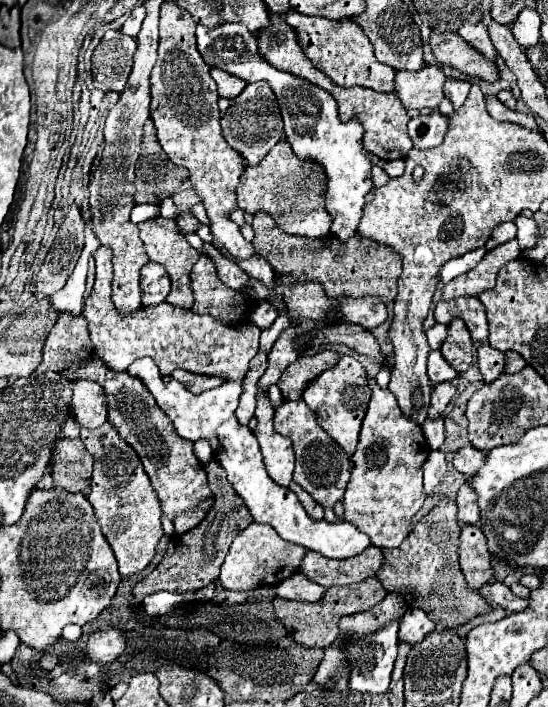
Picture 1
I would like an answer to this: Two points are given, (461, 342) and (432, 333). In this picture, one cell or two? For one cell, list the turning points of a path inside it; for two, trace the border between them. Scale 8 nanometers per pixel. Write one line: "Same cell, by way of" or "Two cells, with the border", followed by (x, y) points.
Two cells, with the border (440, 350), (442, 344), (444, 344), (444, 340), (446, 340), (446, 336), (448, 336), (448, 325)

